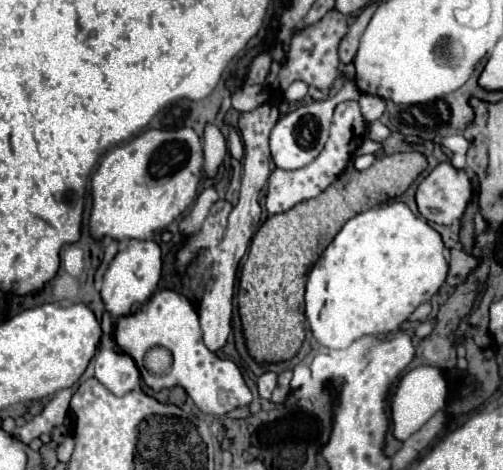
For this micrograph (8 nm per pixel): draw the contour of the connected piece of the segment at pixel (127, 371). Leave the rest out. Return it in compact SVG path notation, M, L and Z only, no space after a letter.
M101 348L95 356L95 378L115 396L123 396L139 386L139 370L135 362L113 348Z

